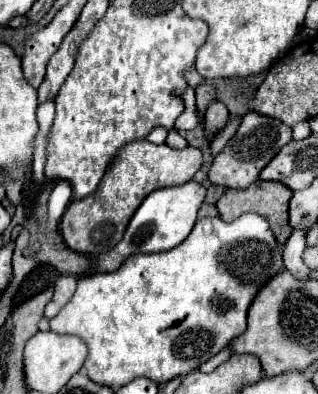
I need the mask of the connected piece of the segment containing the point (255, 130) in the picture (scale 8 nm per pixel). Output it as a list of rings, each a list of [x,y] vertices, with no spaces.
[[[248,112],[242,118],[242,124],[238,126],[236,134],[228,140],[226,148],[214,158],[214,164],[210,168],[208,178],[212,184],[220,184],[226,188],[248,188],[250,184],[254,184],[258,180],[260,170],[264,166],[268,166],[268,162],[290,140],[292,140],[292,128],[290,126],[286,126],[280,120],[256,114],[256,112]]]

